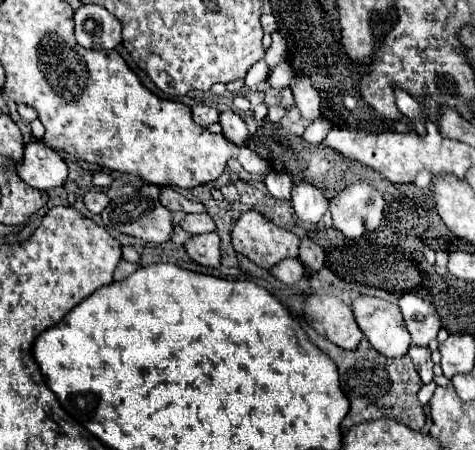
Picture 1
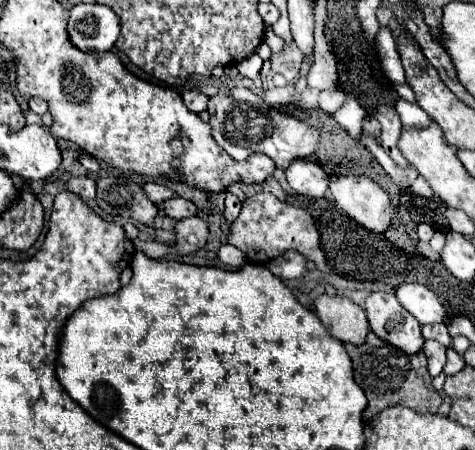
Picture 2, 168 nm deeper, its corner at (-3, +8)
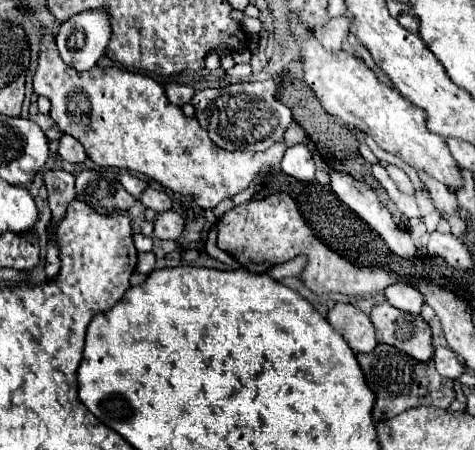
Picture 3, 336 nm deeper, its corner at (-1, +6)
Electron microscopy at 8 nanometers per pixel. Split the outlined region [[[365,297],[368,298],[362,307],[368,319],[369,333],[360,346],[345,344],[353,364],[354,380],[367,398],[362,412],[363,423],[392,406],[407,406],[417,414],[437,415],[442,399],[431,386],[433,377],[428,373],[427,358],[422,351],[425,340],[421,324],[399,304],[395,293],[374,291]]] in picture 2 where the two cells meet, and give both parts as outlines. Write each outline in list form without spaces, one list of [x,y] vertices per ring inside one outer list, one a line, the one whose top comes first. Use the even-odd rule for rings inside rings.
[[[374,291],[366,294],[366,312],[369,331],[395,348],[408,354],[422,351],[425,342],[421,324],[396,299],[395,293]]]
[[[371,331],[366,335],[364,344],[356,346],[346,343],[345,349],[353,364],[354,380],[367,398],[367,405],[362,412],[363,423],[392,406],[407,406],[417,414],[437,415],[442,399],[431,386],[433,377],[428,373],[427,358],[423,351],[417,354],[402,352]]]

